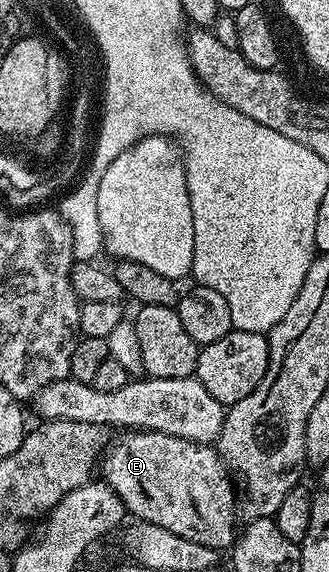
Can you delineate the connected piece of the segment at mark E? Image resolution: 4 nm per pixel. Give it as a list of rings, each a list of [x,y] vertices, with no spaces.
[[[153,430],[128,432],[125,435],[125,438],[120,438],[117,442],[115,439],[109,445],[102,458],[103,481],[122,500],[125,511],[133,519],[158,524],[158,528],[174,532],[174,536],[186,536],[186,540],[198,540],[198,544],[206,544],[221,552],[227,551],[238,537],[238,494],[237,491],[236,494],[232,491],[233,479],[220,456],[219,449],[212,444],[191,442]]]

